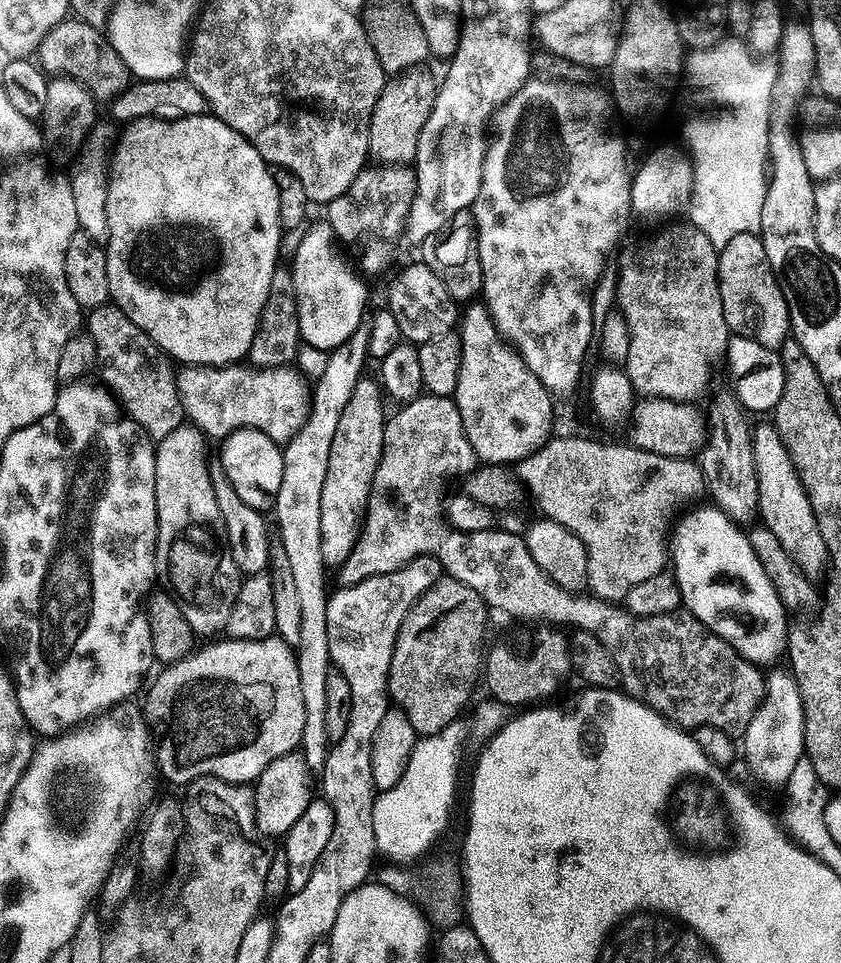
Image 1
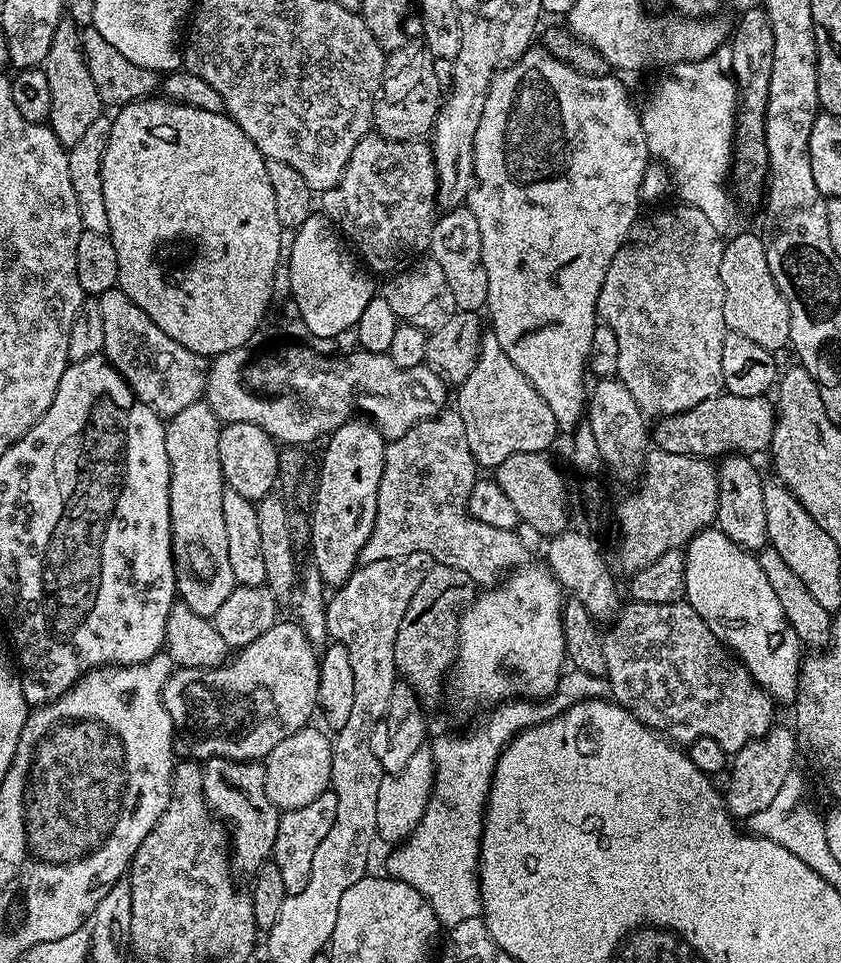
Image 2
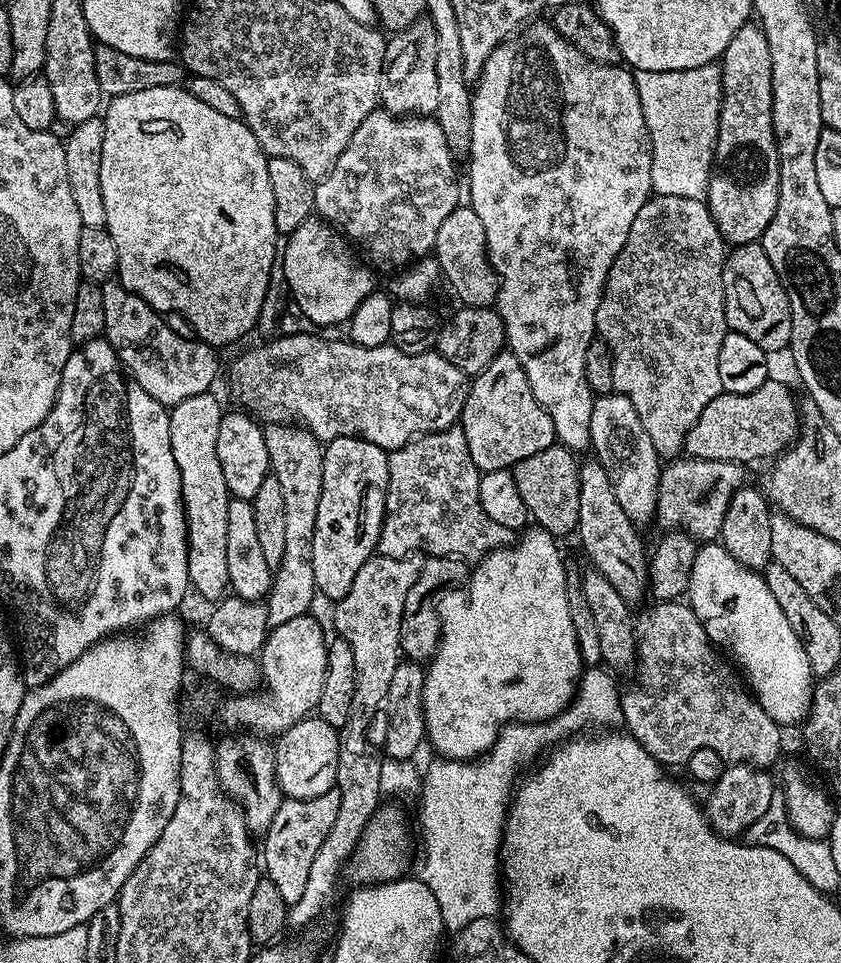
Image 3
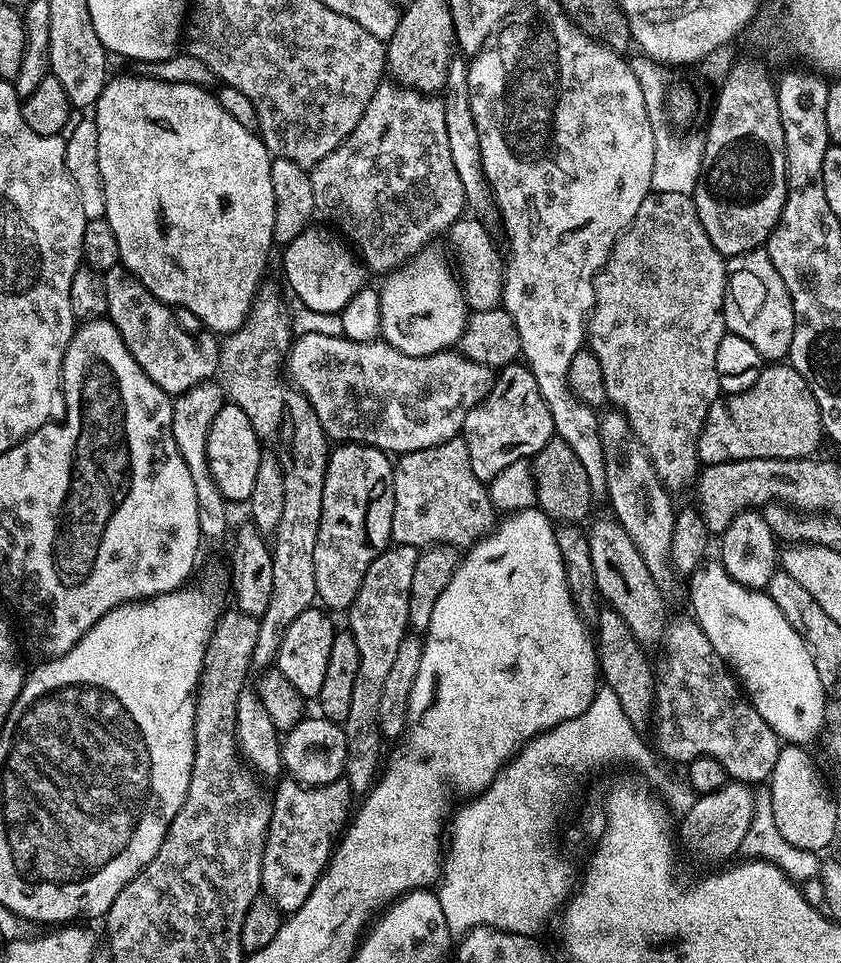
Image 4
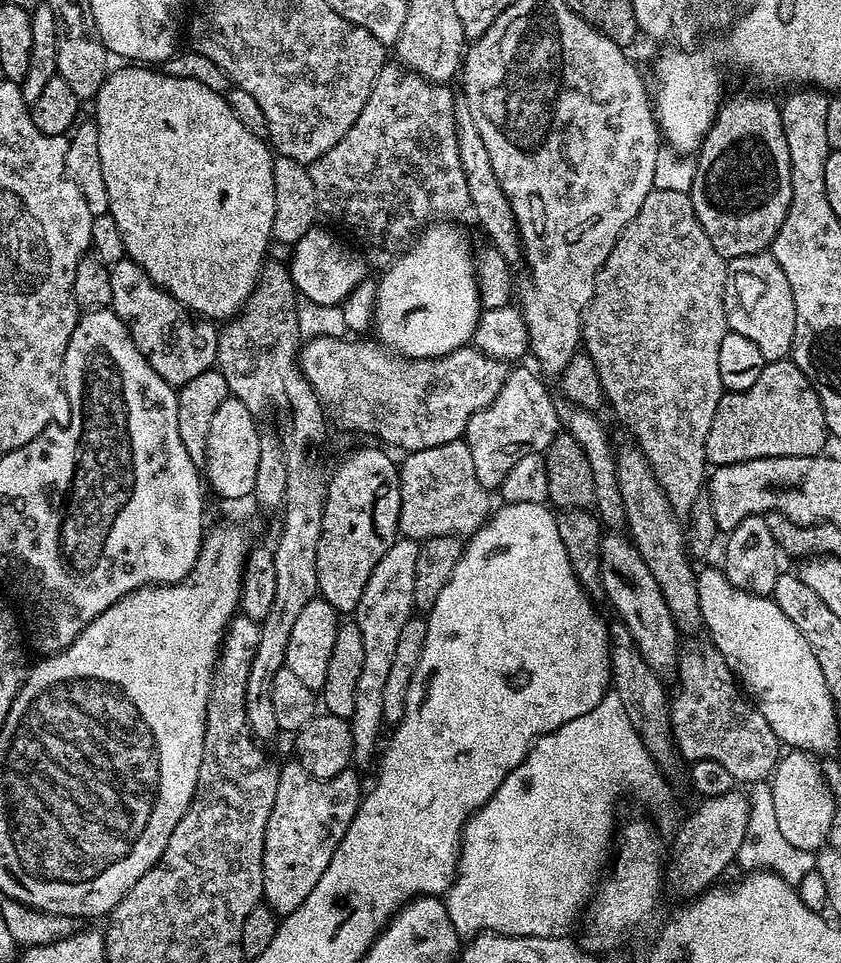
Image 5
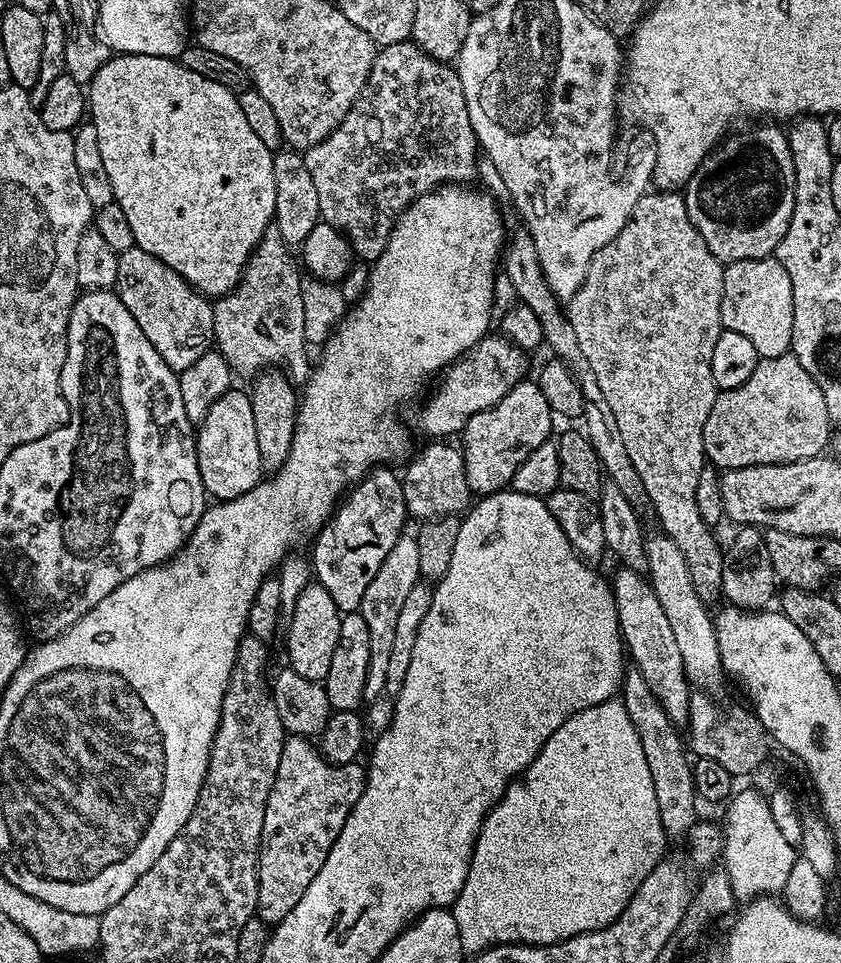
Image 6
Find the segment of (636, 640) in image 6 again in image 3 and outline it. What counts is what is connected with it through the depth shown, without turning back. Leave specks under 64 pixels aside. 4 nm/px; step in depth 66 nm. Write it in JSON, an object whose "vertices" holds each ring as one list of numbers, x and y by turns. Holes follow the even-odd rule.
{"vertices":[[594,456,587,457,588,460,582,460,579,472,580,478,580,514,576,529,576,536,579,536,580,542,589,558,590,563,599,573,601,573,614,588,620,593,629,604,636,604,636,601,647,595,648,587,648,556,646,548,637,534,638,528,633,521,626,517,626,512,618,503,618,498,614,495,613,486,610,484,609,475,601,466,601,462]]}

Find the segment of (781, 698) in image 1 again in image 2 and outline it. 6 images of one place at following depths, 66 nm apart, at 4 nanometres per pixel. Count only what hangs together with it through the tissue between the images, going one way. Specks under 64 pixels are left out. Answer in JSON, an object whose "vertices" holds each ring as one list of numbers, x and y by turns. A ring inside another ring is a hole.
{"vertices":[[780,724,773,725,771,731,761,739,752,740,736,752,730,764,729,788,724,792,731,815,738,820,747,820,759,811,766,810,786,776,795,767,795,756,798,756,797,737,790,728,788,730]]}

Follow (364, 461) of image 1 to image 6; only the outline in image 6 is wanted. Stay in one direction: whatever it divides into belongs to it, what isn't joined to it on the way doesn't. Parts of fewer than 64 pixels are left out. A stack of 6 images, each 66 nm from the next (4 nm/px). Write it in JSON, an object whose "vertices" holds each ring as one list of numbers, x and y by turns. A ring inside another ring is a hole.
{"vertices":[[377,466,358,483,353,484,327,524,314,537,316,545,313,546,312,552,310,551,310,563,315,583,324,587,330,598,334,598,334,606,338,606,341,614,360,611,362,594,366,594,374,574,378,574,378,566,382,566,382,561,386,554,390,554,394,542,398,542,398,538,405,535,404,520,407,521,409,515,408,508,404,505,404,486,401,477,397,473,395,476,390,469,388,466]]}

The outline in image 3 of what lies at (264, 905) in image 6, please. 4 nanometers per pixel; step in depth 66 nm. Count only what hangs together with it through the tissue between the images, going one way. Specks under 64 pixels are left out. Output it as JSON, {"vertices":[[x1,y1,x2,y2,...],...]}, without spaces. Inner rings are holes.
{"vertices":[[333,790,326,794,318,794,318,798,305,800,281,799,278,814,274,814,274,822,270,822,268,831,263,833,262,868,270,882,278,886,287,905,298,902,306,890,306,881,310,879,310,865,322,842,326,842,326,834,330,834,330,826,334,826,334,818,338,818,339,792]]}

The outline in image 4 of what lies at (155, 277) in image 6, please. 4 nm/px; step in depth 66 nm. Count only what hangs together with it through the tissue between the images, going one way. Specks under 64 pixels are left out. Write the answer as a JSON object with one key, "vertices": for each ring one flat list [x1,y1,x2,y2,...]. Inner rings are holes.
{"vertices":[[123,266,111,268,103,273,106,286,107,319,122,334,122,342,130,354,142,366,142,370,164,392,179,394,189,392,194,386,211,380,217,375,220,366,221,341,215,335,204,334,200,344,180,328,178,321,172,317,173,309,164,304,142,282,128,273]]}

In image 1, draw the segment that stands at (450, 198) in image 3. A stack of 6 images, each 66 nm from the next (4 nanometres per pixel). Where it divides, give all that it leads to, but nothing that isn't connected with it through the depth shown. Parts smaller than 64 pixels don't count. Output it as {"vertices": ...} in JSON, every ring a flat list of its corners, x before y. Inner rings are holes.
{"vertices":[[365,166,350,182,350,190,338,198,334,198,326,205,326,219,330,227,334,230,337,241,351,255,356,255,355,263,361,273,376,276,379,272,384,272,392,264,392,251,396,248,396,243,400,240,400,235,405,235,408,222,408,212,412,209,412,200,416,197,416,173,408,166,376,166,371,168]]}

